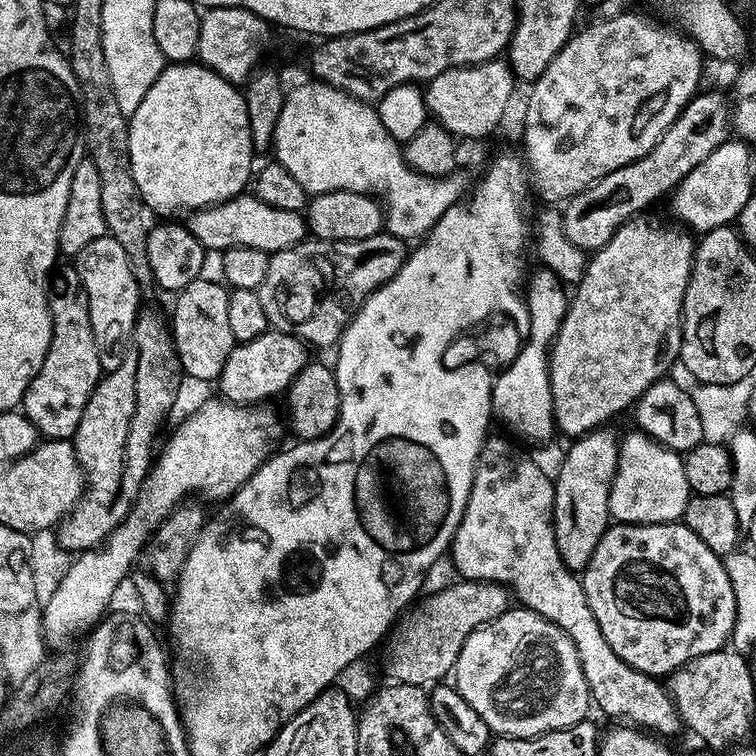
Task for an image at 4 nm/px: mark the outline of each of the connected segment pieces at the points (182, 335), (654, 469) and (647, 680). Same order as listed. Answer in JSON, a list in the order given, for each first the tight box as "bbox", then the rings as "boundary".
[{"bbox":[170,278,238,381],"boundary":[[[201,278],[190,282],[190,286],[186,286],[175,297],[176,305],[172,308],[172,316],[170,312],[170,331],[185,377],[219,381],[222,366],[226,366],[226,358],[230,358],[238,343],[234,338],[234,330],[230,330],[228,293],[229,289],[223,283],[215,284],[212,280]]]},{"bbox":[608,430,690,524],"boundary":[[[632,430],[628,437],[620,440],[618,464],[608,499],[608,515],[613,521],[671,524],[683,517],[689,499],[690,489],[681,453],[671,452],[639,430]]]},{"bbox":[450,439,682,738],"boundary":[[[492,439],[484,441],[484,449],[480,452],[472,479],[470,498],[450,545],[453,566],[465,580],[485,580],[491,584],[505,585],[515,599],[516,596],[520,599],[517,601],[523,607],[542,614],[542,618],[561,628],[570,642],[574,642],[574,650],[578,650],[591,703],[595,707],[597,704],[612,722],[638,728],[660,738],[674,735],[681,730],[682,723],[667,687],[659,679],[636,672],[629,664],[622,662],[618,654],[614,654],[614,650],[610,650],[610,642],[606,642],[602,626],[598,626],[598,618],[594,618],[594,610],[590,610],[581,577],[573,574],[566,562],[562,562],[562,554],[558,554],[558,542],[554,538],[552,525],[556,493],[553,477],[547,476],[526,453],[519,452],[514,445],[507,444],[504,440]]]}]

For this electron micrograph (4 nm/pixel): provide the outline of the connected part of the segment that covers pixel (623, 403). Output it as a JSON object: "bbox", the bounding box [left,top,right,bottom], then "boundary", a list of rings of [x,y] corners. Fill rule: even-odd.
{"bbox":[548,214,694,438],"boundary":[[[639,214],[630,217],[610,238],[605,245],[591,253],[584,270],[584,276],[575,285],[576,293],[571,293],[568,302],[568,311],[551,345],[551,353],[548,357],[550,390],[553,394],[553,418],[555,427],[565,432],[568,438],[579,438],[588,432],[595,432],[598,428],[607,425],[619,412],[624,412],[633,407],[646,389],[655,380],[668,374],[676,361],[680,359],[680,347],[682,346],[682,326],[680,315],[684,313],[684,291],[688,285],[688,279],[692,273],[692,254],[694,251],[694,236],[691,231],[685,230],[679,223],[667,224],[650,214]]]}

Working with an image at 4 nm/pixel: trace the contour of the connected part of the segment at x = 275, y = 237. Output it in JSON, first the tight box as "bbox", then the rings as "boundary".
{"bbox":[186,194,309,254],"boundary":[[[241,194],[209,208],[197,208],[187,217],[186,227],[209,253],[223,254],[234,246],[250,246],[269,254],[300,244],[309,235],[305,217],[294,210],[266,206],[255,194]]]}

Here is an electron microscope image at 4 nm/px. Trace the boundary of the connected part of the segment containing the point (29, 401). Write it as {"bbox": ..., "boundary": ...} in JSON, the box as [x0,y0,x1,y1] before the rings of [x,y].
{"bbox":[22,263,102,440],"boundary":[[[64,263],[55,269],[48,297],[48,309],[52,315],[50,346],[22,401],[24,415],[35,426],[37,433],[49,440],[72,440],[75,437],[78,422],[82,422],[82,410],[86,410],[90,394],[102,379],[86,290],[75,263]]]}

